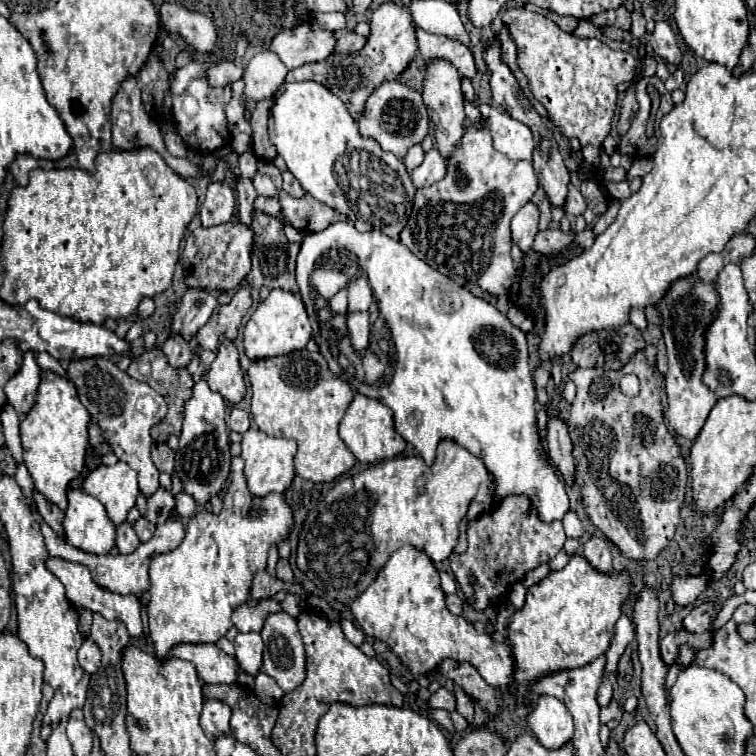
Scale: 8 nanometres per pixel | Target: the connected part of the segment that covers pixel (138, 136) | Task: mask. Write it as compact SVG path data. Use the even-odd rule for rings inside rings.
M127 76L127 78L121 82L117 94L113 96L111 122L113 122L113 146L115 146L117 150L133 150L133 148L149 146L149 148L157 150L157 152L165 158L165 162L167 162L177 174L181 174L183 178L191 178L191 176L199 176L199 174L211 172L211 170L215 168L215 164L217 164L213 156L207 156L207 160L203 160L203 168L191 168L191 164L187 164L185 158L175 158L175 156L171 156L171 154L167 152L165 142L163 142L163 136L161 136L161 132L159 132L159 126L147 116L147 112L145 112L145 108L143 108L143 104L141 104L141 92L139 92L137 82L135 82L133 76Z

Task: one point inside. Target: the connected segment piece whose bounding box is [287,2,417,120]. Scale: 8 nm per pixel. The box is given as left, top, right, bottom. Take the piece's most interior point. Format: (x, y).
(390, 47)

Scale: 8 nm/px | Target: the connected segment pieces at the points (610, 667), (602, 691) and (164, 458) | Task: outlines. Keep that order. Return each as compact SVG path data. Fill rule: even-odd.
M623 612L621 618L615 622L615 630L613 630L613 640L611 640L611 646L609 650L605 652L607 654L607 674L615 672L617 670L617 662L623 654L623 650L627 648L629 642L635 640L635 628L633 628L633 622L629 620L629 616Z
M605 676L603 682L601 682L601 686L599 686L599 692L597 692L599 706L607 706L611 702L611 696L613 696L613 688L611 688L611 682L607 680L607 676Z
M155 444L153 446L153 452L151 452L151 458L153 458L153 464L161 470L161 472L173 472L173 458L175 458L175 452L167 446L167 444Z

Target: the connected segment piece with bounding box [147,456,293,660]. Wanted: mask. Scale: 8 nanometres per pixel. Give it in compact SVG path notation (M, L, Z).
M237 456L231 460L231 482L227 484L225 496L223 496L223 508L219 514L201 510L193 514L185 528L183 542L165 554L155 556L151 560L151 602L147 606L149 612L149 638L153 640L155 654L159 660L167 658L167 652L181 642L193 642L193 644L205 644L205 642L217 642L221 636L227 634L231 628L231 612L249 600L249 590L253 582L253 574L257 570L263 570L267 566L267 554L269 548L285 540L293 526L293 510L287 504L283 494L275 496L253 496L247 490L245 476L243 476L243 460Z

